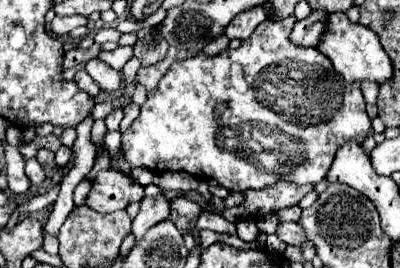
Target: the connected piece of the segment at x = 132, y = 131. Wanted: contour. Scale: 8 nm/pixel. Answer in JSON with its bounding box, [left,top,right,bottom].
[123,16,371,192]

